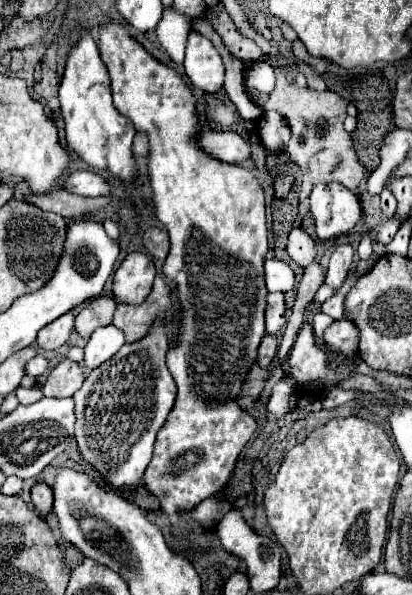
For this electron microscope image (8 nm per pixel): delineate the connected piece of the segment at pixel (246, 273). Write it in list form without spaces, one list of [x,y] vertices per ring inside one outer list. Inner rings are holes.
[[[109,19],[105,23],[99,25],[99,51],[101,51],[101,59],[109,71],[109,81],[111,81],[111,93],[113,93],[113,103],[117,107],[117,111],[121,115],[125,115],[127,119],[133,121],[133,127],[137,133],[145,133],[147,135],[147,141],[149,141],[149,183],[151,183],[151,189],[153,189],[153,205],[155,205],[155,215],[157,219],[165,225],[169,237],[171,237],[171,251],[165,259],[165,265],[163,265],[163,273],[175,281],[177,285],[177,299],[179,299],[179,305],[181,305],[181,333],[177,337],[177,343],[173,347],[169,347],[167,351],[167,367],[177,383],[177,401],[175,401],[175,407],[173,411],[169,413],[165,425],[161,427],[159,435],[157,435],[157,441],[155,441],[155,451],[153,451],[153,459],[151,463],[147,465],[145,469],[145,485],[147,489],[157,495],[157,499],[161,501],[161,509],[171,517],[171,525],[173,525],[173,531],[177,533],[183,533],[183,535],[191,535],[193,539],[199,541],[199,547],[207,549],[207,537],[205,537],[205,531],[201,527],[197,527],[195,523],[191,521],[185,521],[181,519],[177,513],[181,509],[191,509],[195,507],[199,501],[215,495],[217,491],[221,491],[231,473],[233,473],[233,467],[235,467],[235,461],[241,453],[241,449],[245,447],[245,443],[249,441],[249,437],[255,433],[257,429],[257,423],[251,415],[247,415],[235,401],[235,397],[241,393],[241,381],[245,379],[249,367],[255,363],[255,357],[257,357],[257,347],[265,335],[265,295],[267,295],[267,289],[265,289],[265,279],[263,279],[263,259],[265,259],[265,253],[269,249],[269,229],[267,229],[267,219],[265,219],[265,197],[263,197],[263,187],[261,183],[253,177],[251,171],[247,169],[241,169],[239,165],[231,165],[231,163],[223,163],[223,161],[217,161],[215,157],[209,157],[209,153],[205,153],[195,141],[193,137],[197,133],[201,133],[201,117],[199,117],[199,103],[191,91],[191,87],[183,81],[183,77],[159,63],[153,55],[147,53],[147,49],[135,39],[129,35],[129,31],[125,29],[125,25]]]

